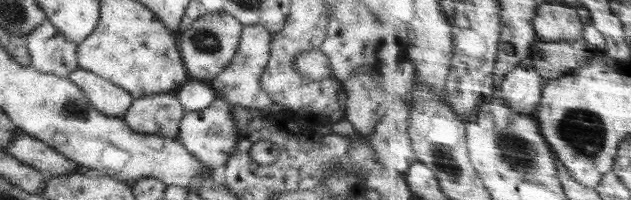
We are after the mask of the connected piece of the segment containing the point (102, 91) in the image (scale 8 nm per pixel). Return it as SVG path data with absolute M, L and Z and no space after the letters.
M80 67L69 73L68 79L84 92L97 111L106 116L123 119L134 101L119 85Z

